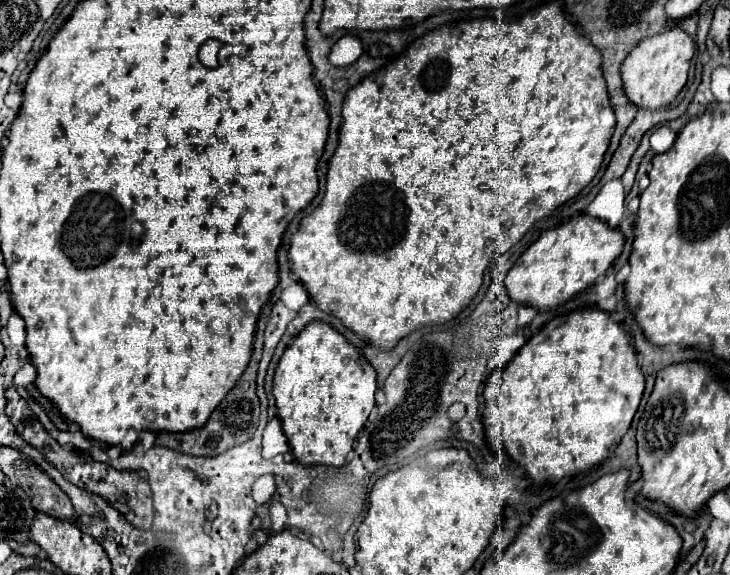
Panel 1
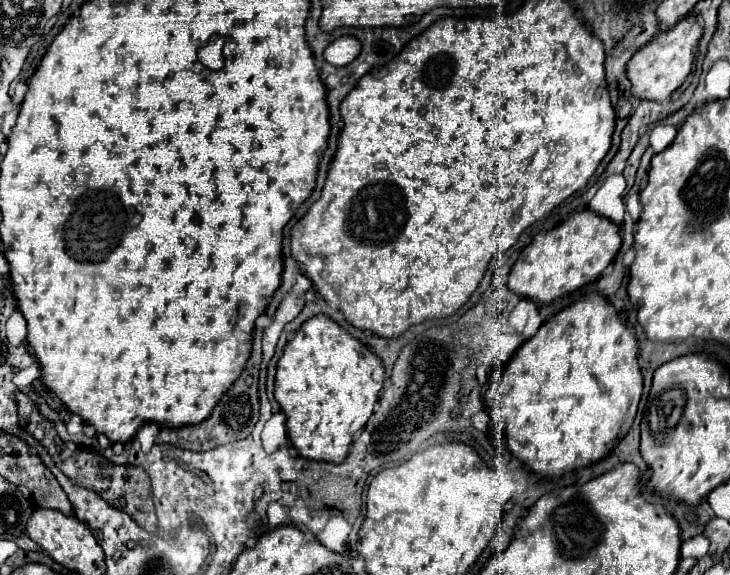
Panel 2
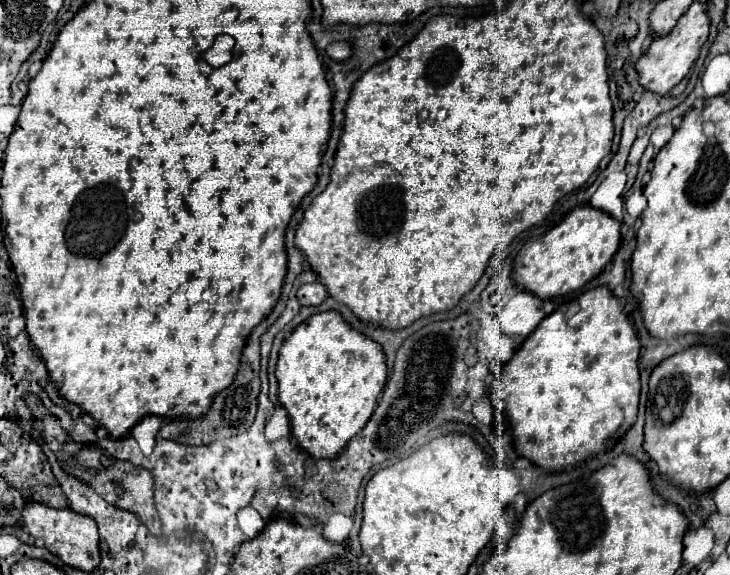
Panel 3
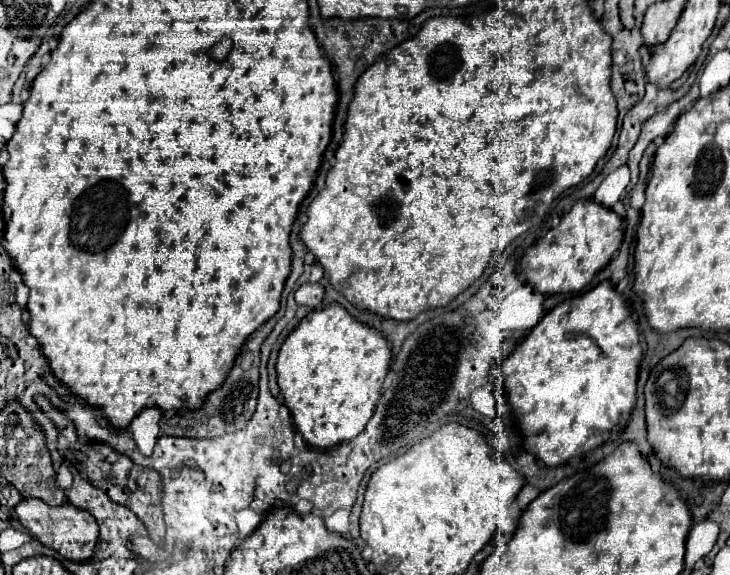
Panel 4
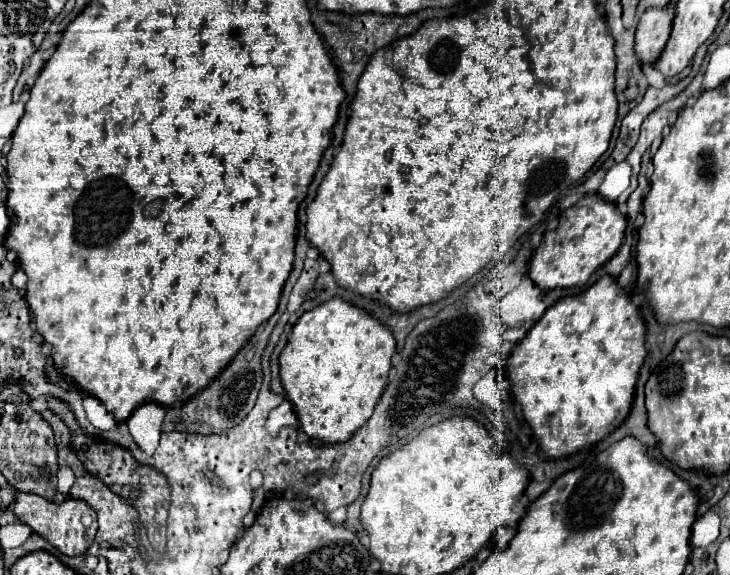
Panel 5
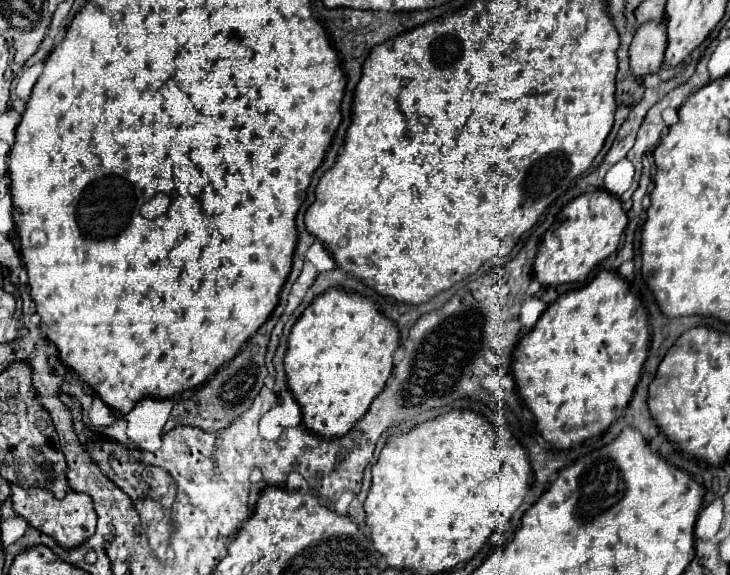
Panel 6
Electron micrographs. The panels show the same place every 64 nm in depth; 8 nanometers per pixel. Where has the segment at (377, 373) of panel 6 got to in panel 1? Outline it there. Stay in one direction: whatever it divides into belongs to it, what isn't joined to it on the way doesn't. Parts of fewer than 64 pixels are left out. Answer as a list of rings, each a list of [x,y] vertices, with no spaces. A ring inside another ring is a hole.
[[[310,322],[284,350],[272,390],[294,458],[300,464],[344,466],[356,434],[376,404],[376,390],[378,374],[360,350],[330,324]]]

